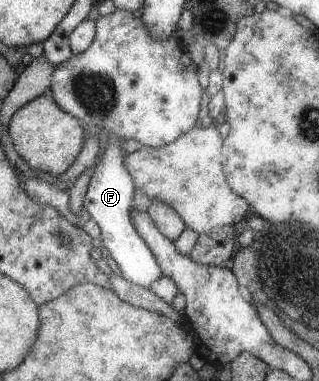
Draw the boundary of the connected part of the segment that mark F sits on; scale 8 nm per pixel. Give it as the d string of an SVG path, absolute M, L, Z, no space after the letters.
M109 138L108 145L96 163L96 169L89 189L85 193L84 210L91 214L91 218L101 228L100 239L104 247L109 250L111 257L121 270L121 276L135 285L141 285L149 290L151 283L163 276L160 264L153 256L152 249L145 243L143 237L137 232L132 221L131 203L135 191L135 181L125 164L125 153L121 147L122 139Z

